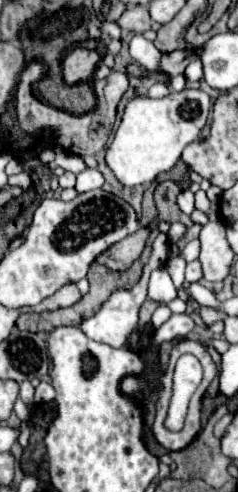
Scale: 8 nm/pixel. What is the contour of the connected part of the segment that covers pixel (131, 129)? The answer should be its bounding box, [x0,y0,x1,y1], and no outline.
[106,88,212,186]

